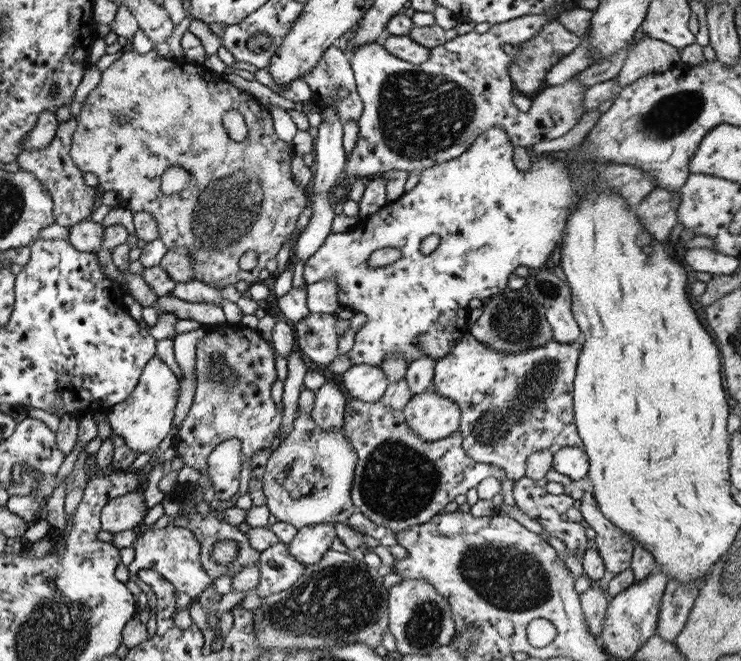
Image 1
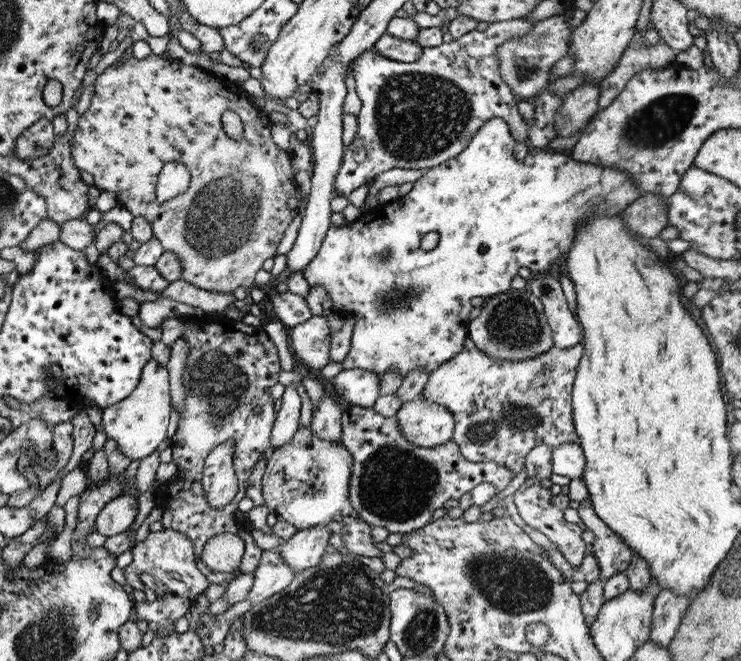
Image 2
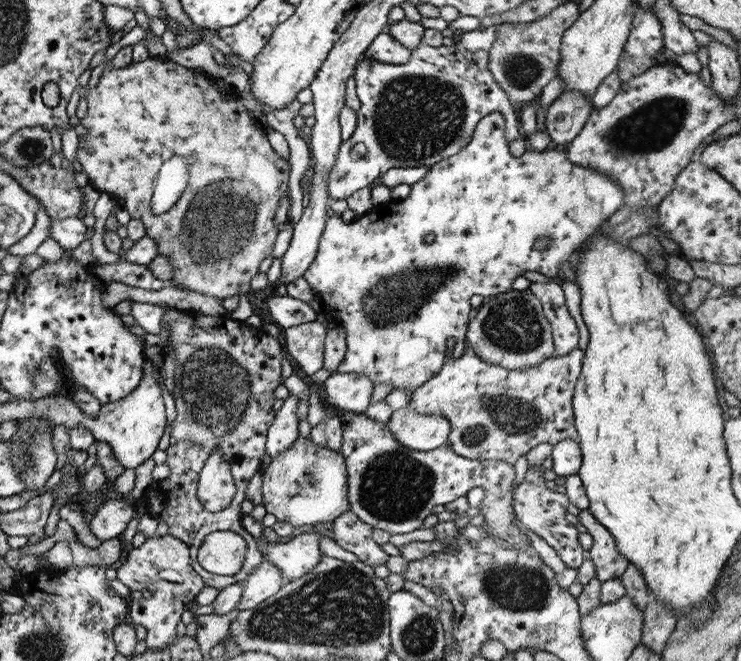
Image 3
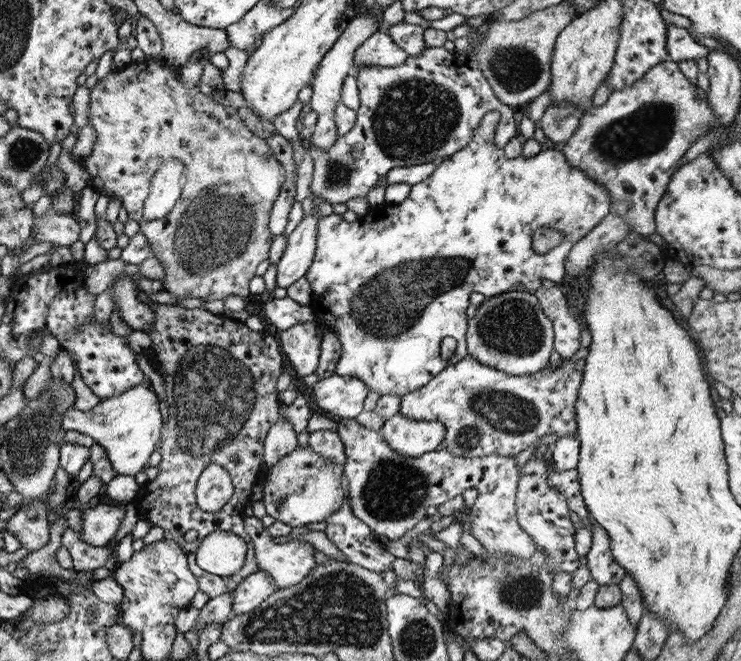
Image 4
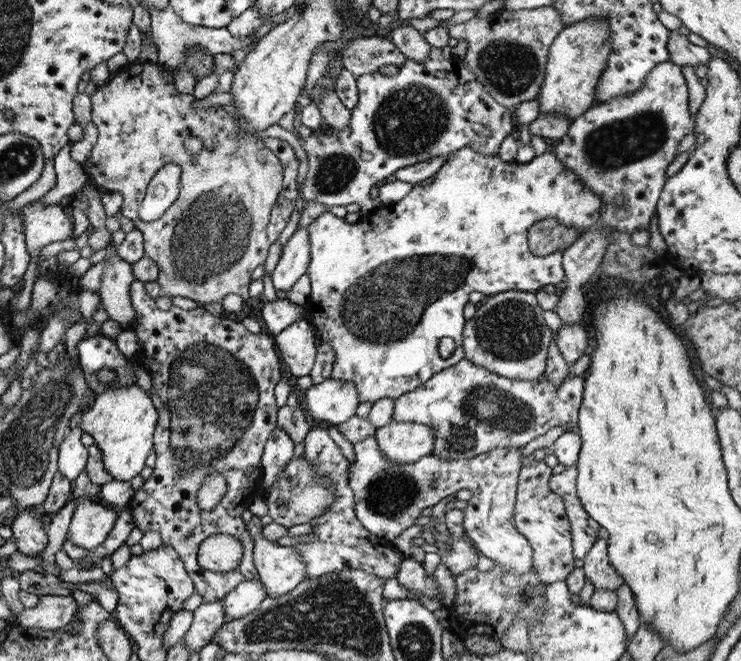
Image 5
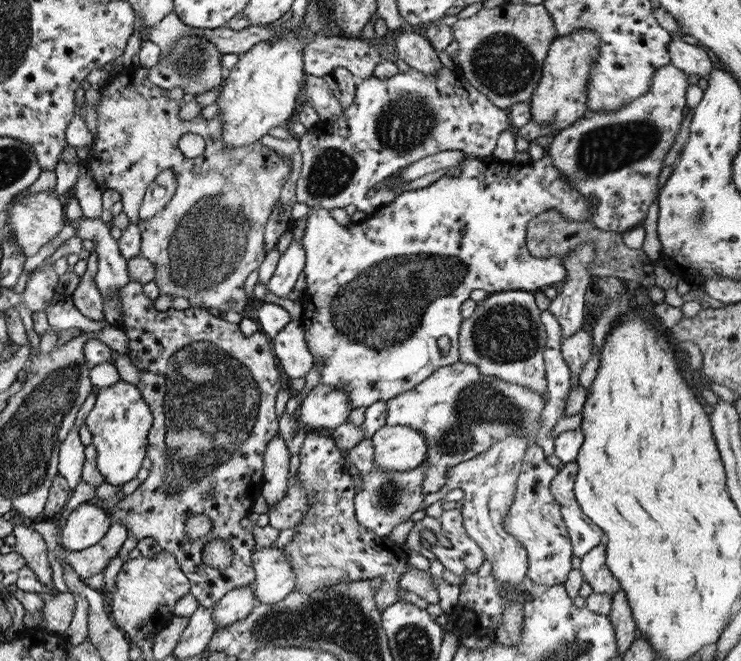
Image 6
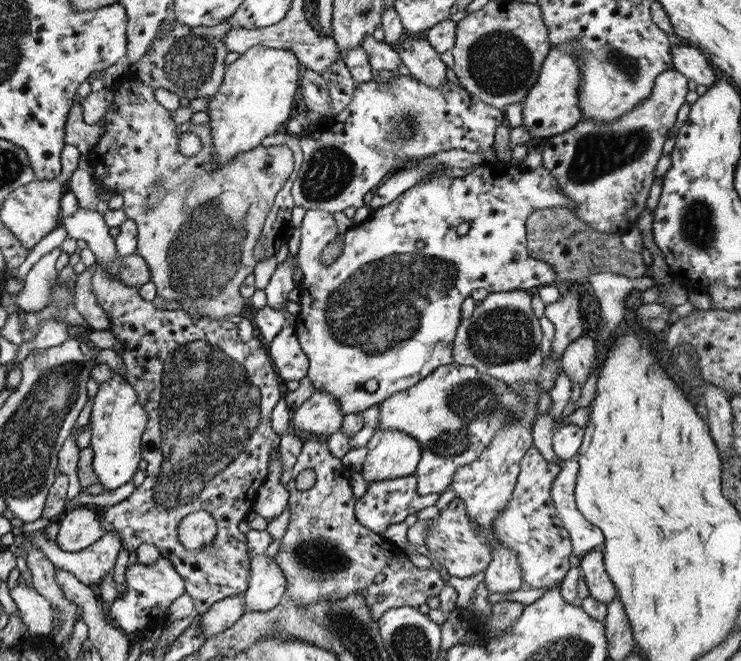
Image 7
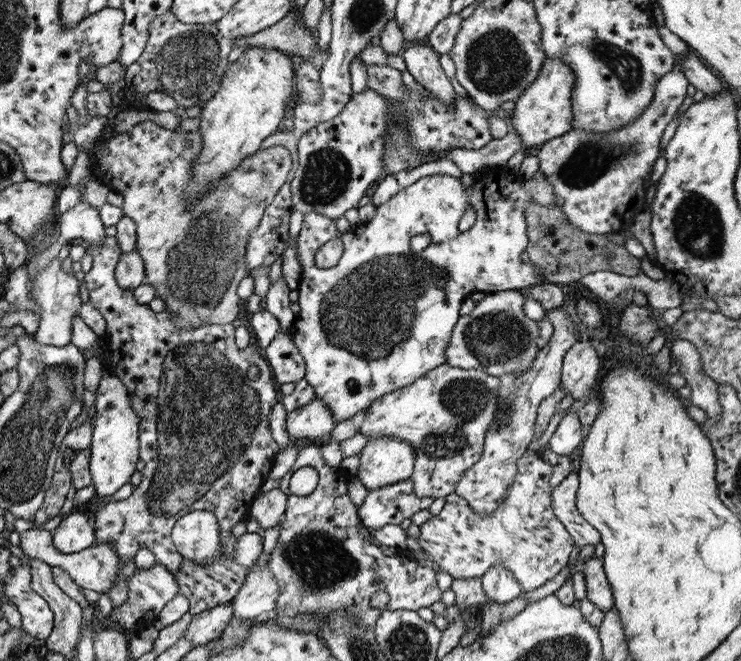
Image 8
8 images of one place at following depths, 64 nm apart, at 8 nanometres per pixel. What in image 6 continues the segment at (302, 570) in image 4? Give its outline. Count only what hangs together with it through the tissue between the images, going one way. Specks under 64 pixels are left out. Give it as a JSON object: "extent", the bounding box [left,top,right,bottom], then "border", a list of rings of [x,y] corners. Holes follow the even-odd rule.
{"extent":[250,546,294,604],"border":[[[274,546],[254,549],[252,567],[254,580],[250,587],[257,603],[273,604],[292,592],[294,572],[282,549]]]}

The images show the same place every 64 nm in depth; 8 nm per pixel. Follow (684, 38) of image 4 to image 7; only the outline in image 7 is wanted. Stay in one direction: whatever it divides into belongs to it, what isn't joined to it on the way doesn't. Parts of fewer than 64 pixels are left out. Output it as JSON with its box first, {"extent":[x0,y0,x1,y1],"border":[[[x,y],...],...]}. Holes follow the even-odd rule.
{"extent":[670,43,715,89],"border":[[[684,43],[683,45],[670,45],[672,68],[680,72],[687,80],[702,84],[707,89],[714,83],[715,74],[707,66],[706,56],[695,47]]]}

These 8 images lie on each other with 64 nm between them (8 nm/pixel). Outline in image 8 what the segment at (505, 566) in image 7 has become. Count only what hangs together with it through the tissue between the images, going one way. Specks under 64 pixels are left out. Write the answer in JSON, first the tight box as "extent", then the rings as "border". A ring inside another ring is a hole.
{"extent":[480,563,521,604],"border":[[[503,563],[489,567],[480,576],[480,583],[483,594],[493,600],[493,603],[505,604],[521,594],[519,583]]]}

